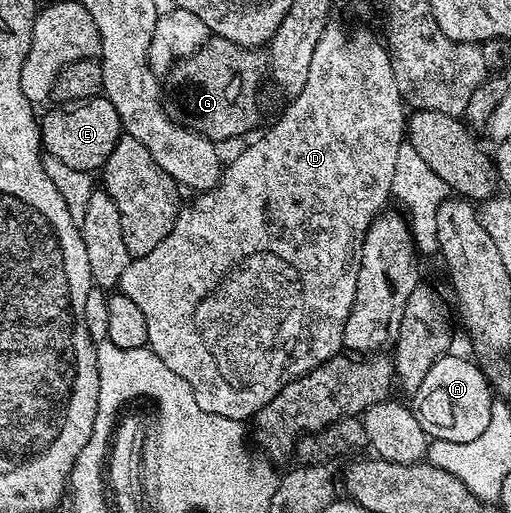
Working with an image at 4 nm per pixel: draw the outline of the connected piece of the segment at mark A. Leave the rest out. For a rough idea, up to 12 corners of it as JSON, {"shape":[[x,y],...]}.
{"shape":[[447,354],[412,411],[427,437],[463,444],[488,430],[495,393],[473,359]]}

